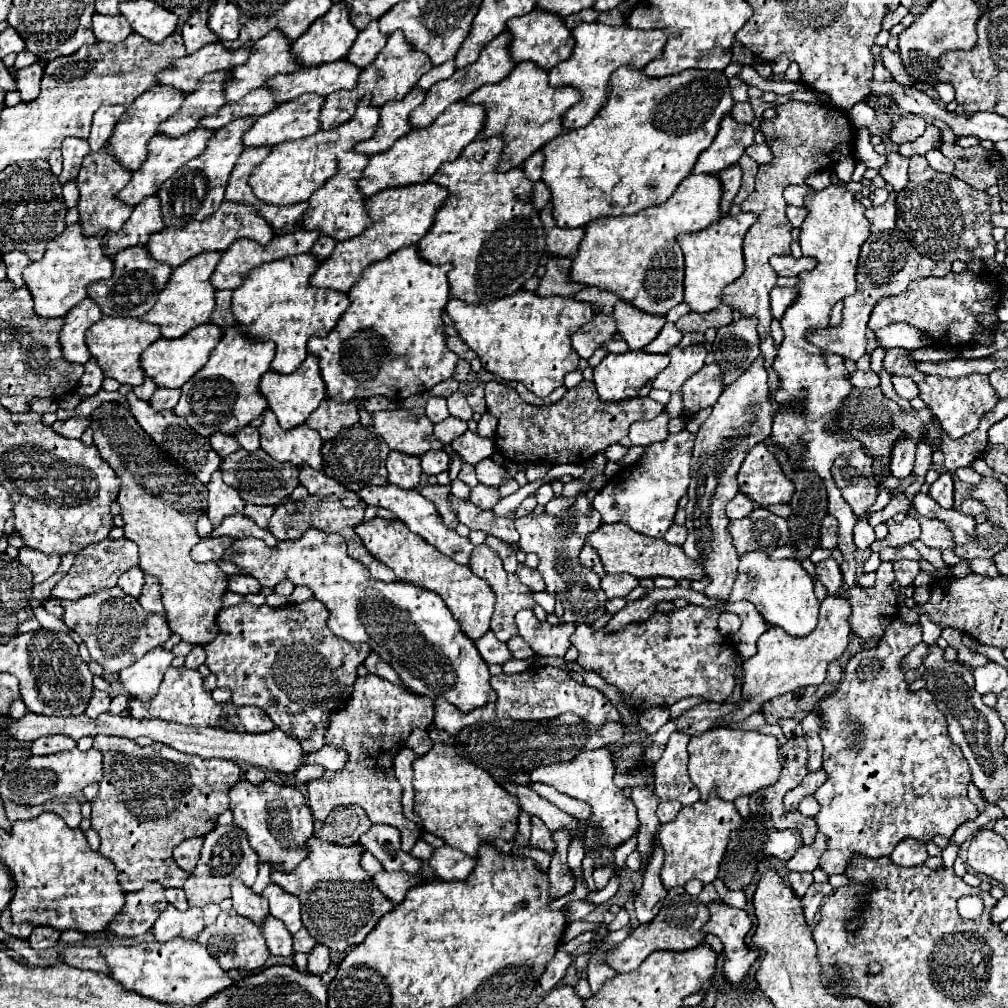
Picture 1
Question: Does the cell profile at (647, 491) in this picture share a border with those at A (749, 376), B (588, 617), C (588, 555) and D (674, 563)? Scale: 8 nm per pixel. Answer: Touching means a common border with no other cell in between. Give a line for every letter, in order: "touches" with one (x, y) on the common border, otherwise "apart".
A: touches (690, 463)
B: touches (599, 514)
C: apart
D: touches (633, 529)

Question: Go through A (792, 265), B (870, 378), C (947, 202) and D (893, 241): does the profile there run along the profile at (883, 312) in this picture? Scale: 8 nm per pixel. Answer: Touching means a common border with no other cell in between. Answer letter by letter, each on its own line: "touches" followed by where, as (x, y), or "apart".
A: apart
B: apart
C: touches (993, 272)
D: touches (903, 291)

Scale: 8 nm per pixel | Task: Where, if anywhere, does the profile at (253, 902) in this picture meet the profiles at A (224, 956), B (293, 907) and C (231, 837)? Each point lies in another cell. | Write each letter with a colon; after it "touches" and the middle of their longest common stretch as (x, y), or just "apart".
A: touches (246, 917)
B: touches (267, 902)
C: touches (240, 880)

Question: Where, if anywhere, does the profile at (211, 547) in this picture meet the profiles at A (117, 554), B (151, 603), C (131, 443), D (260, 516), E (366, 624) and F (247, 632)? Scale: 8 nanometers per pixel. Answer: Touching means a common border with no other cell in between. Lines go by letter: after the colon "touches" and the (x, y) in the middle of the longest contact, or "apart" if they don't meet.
A: apart
B: apart
C: touches (191, 550)
D: apart
E: touches (226, 549)
F: apart

